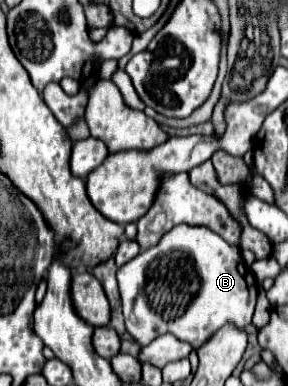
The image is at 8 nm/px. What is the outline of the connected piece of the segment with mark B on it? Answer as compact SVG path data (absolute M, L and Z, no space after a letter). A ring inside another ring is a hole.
M175 226L161 238L157 246L143 250L133 260L129 260L129 264L123 264L117 270L117 282L127 332L141 346L147 346L157 336L169 332L179 340L199 348L205 344L205 340L209 340L209 336L213 336L213 332L217 332L217 328L223 328L225 324L237 324L237 328L249 326L257 298L257 280L245 266L241 252L227 244L219 234L213 234L213 230L203 226Z

